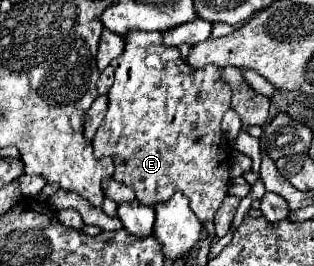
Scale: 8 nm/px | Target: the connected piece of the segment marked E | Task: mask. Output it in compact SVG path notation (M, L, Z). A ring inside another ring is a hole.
M129 31L125 35L125 51L113 63L115 81L109 89L109 109L103 125L93 137L95 157L111 155L115 163L113 179L131 187L137 201L149 207L165 203L175 191L183 191L197 219L211 221L221 207L229 187L229 155L227 141L221 135L223 113L231 107L231 87L221 79L223 69L207 65L203 69L189 67L183 63L177 47L163 43L163 33Z

